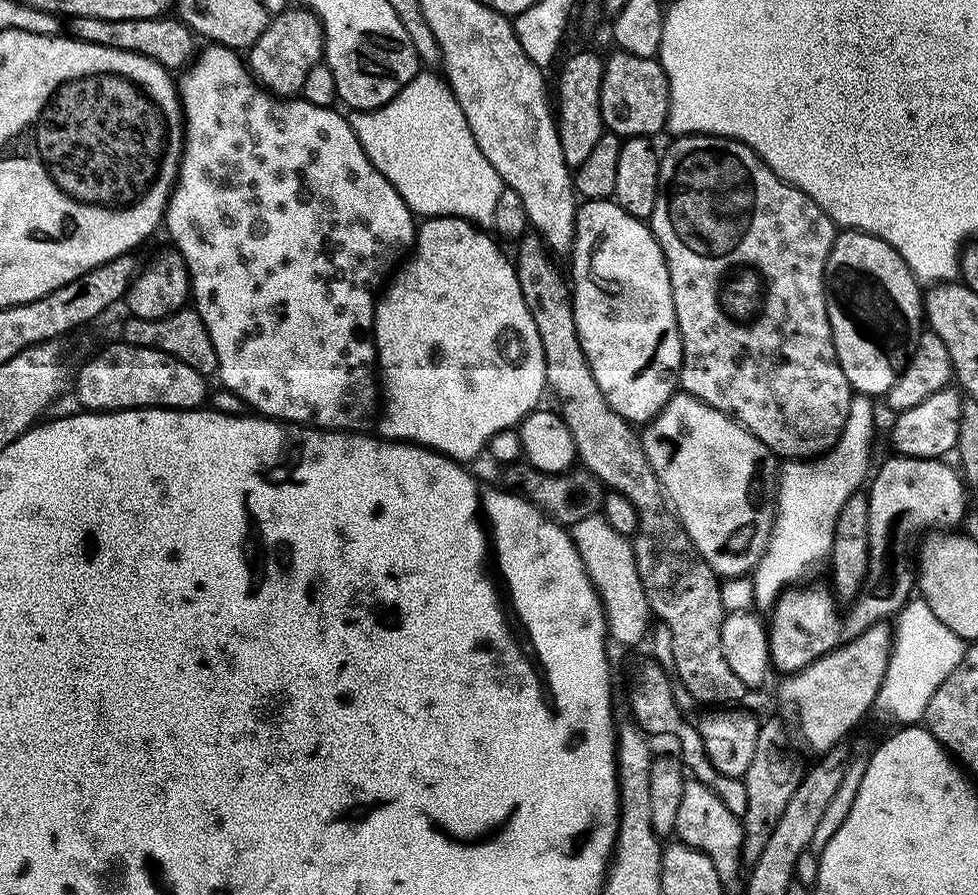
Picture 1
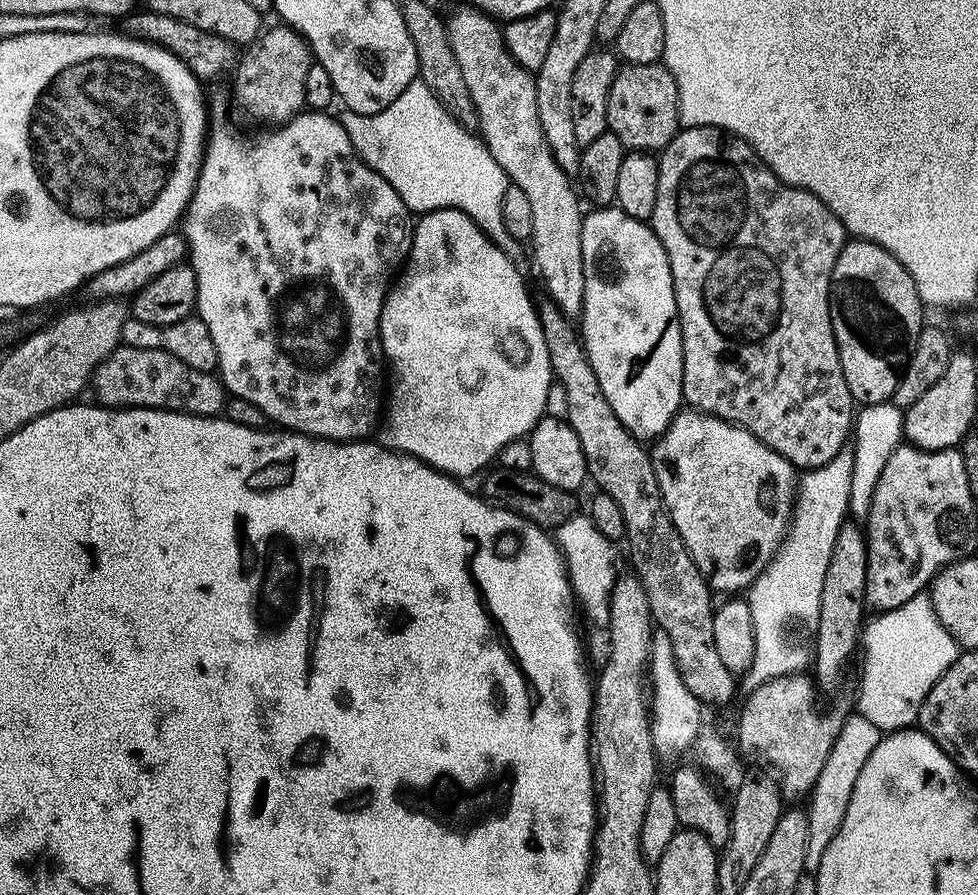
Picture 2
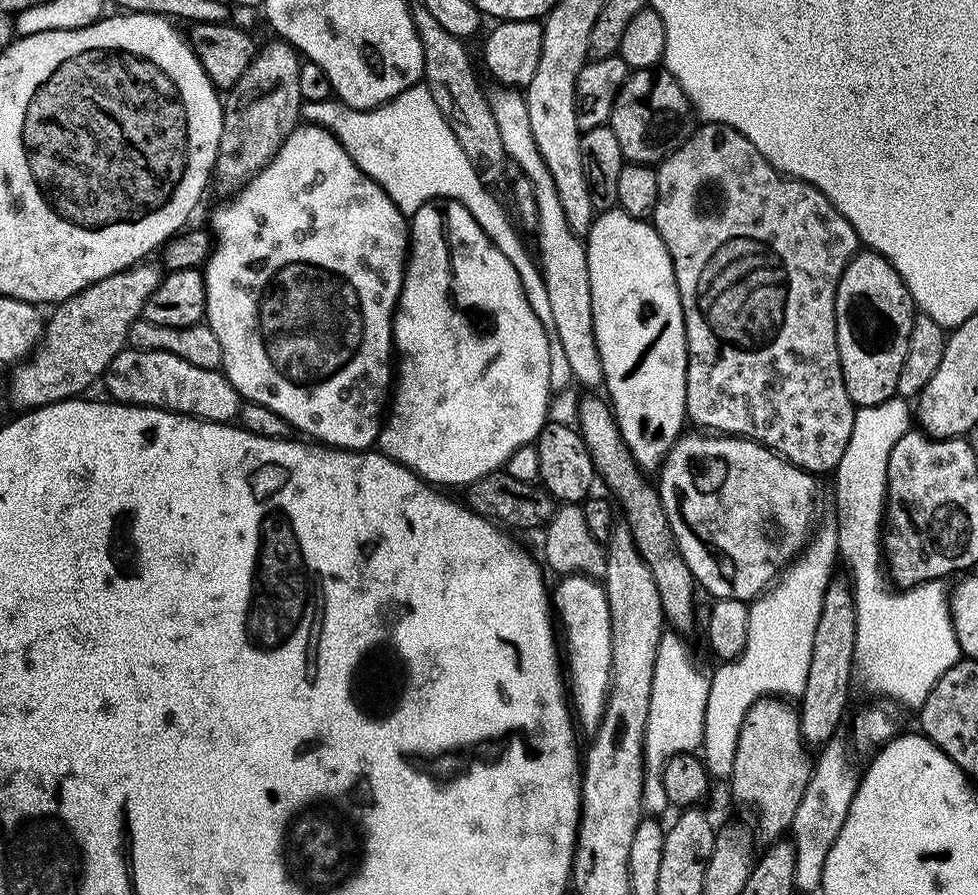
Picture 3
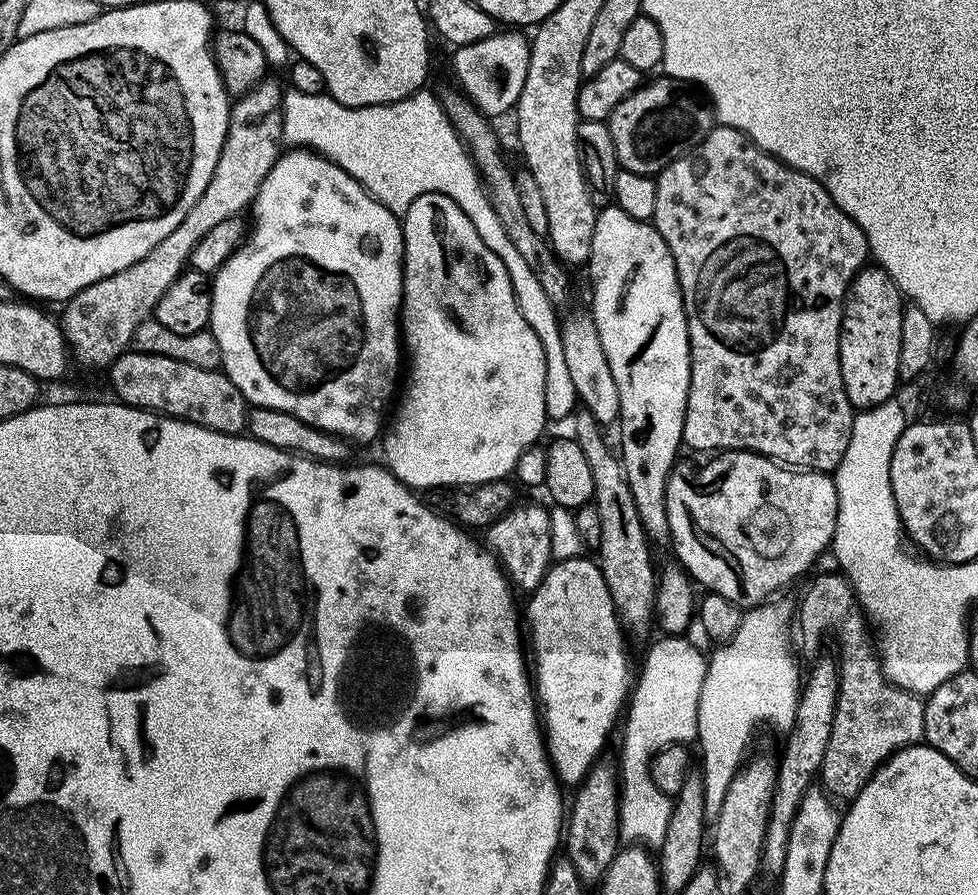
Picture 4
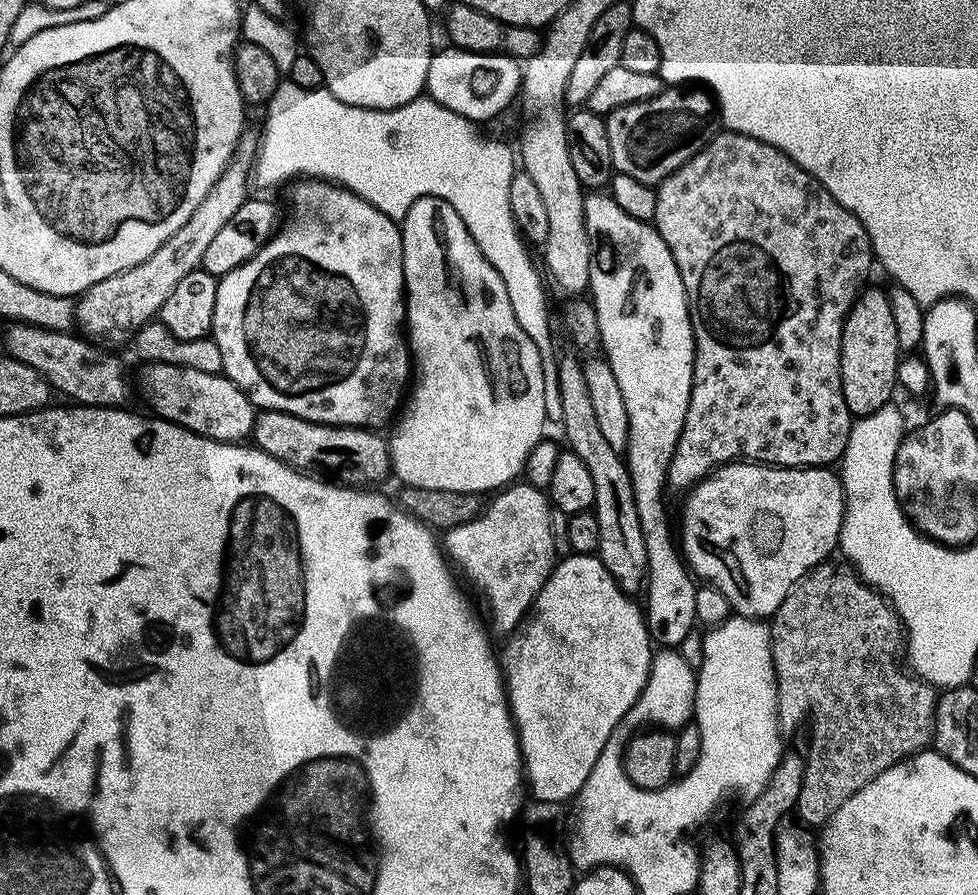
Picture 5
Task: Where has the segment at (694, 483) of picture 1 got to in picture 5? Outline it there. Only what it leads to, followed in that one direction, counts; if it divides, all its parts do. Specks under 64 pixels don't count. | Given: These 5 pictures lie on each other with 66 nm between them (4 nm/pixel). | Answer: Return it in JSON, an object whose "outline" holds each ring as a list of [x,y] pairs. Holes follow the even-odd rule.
{"outline":[[[733,462],[715,468],[703,480],[693,484],[685,495],[689,496],[684,500],[678,540],[687,567],[701,581],[720,591],[739,615],[775,616],[793,586],[812,569],[825,563],[832,551],[837,551],[844,521],[844,486],[839,475],[832,471],[828,466],[778,468],[755,462]]]}

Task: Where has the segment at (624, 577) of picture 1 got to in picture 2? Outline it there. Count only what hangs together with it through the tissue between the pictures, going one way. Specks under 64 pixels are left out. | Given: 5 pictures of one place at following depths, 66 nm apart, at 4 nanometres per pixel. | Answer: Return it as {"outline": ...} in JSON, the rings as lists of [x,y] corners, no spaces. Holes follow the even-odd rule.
{"outline":[[[578,512],[560,524],[555,531],[554,539],[564,556],[569,580],[573,587],[573,595],[582,605],[583,613],[585,610],[589,620],[596,627],[601,630],[607,629],[610,620],[613,586],[616,585],[618,579],[615,543],[601,534],[594,526],[593,520],[584,512]]]}

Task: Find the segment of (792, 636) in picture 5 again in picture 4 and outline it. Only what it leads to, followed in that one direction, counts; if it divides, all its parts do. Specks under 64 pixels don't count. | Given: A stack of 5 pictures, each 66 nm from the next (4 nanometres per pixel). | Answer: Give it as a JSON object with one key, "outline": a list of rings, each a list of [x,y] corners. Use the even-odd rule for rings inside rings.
{"outline":[[[832,572],[816,576],[809,582],[800,608],[798,604],[798,632],[804,635],[808,644],[814,643],[823,632],[836,632],[836,640],[840,643],[840,685],[834,722],[818,776],[821,781],[824,779],[823,787],[833,797],[841,796],[848,802],[862,791],[885,760],[900,749],[924,740],[924,700],[917,693],[907,692],[888,681],[880,667],[873,637],[872,640],[868,637],[869,621],[848,577]]]}

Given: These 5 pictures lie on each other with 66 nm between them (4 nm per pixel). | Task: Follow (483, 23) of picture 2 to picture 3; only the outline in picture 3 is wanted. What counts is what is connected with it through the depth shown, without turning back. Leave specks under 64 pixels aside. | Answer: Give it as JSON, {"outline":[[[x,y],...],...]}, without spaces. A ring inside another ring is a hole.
{"outline":[[[501,87],[501,92],[491,93],[490,103],[494,122],[498,122],[498,134],[502,134],[502,146],[505,157],[520,167],[519,171],[534,186],[534,198],[538,202],[538,222],[534,239],[540,247],[538,263],[540,273],[546,282],[546,295],[550,298],[552,311],[551,331],[558,342],[562,342],[562,351],[570,362],[572,379],[584,390],[599,389],[604,382],[602,358],[598,354],[598,342],[594,338],[594,310],[590,294],[590,270],[588,269],[588,249],[581,237],[570,230],[566,222],[566,214],[562,210],[562,198],[558,198],[558,190],[554,186],[554,178],[550,178],[550,170],[546,170],[546,162],[542,162],[542,154],[538,154],[538,146],[534,142],[534,133],[530,130],[530,114],[526,114],[526,102],[523,91],[511,87]]]}

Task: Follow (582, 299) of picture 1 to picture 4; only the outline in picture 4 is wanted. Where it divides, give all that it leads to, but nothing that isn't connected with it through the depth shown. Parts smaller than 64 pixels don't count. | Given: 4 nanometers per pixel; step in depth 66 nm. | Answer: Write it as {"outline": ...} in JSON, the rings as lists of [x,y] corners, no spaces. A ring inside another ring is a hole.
{"outline":[[[609,206],[599,209],[596,217],[592,257],[588,260],[586,271],[592,275],[590,311],[596,319],[602,350],[606,350],[606,362],[610,362],[610,374],[614,374],[620,395],[618,455],[634,494],[644,531],[653,545],[667,545],[672,535],[670,522],[666,518],[666,486],[678,463],[676,444],[678,448],[678,442],[684,439],[684,415],[690,386],[688,319],[684,313],[684,299],[676,277],[674,258],[651,223],[630,218],[630,214],[622,209]]]}

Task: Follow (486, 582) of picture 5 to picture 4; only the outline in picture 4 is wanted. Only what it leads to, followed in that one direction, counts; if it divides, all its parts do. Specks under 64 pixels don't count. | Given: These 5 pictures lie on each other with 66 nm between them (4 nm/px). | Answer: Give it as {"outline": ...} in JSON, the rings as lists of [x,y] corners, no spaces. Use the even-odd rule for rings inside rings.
{"outline":[[[517,503],[505,516],[499,516],[486,529],[486,544],[500,561],[509,581],[524,594],[531,594],[540,585],[553,563],[550,546],[549,509],[540,504]]]}

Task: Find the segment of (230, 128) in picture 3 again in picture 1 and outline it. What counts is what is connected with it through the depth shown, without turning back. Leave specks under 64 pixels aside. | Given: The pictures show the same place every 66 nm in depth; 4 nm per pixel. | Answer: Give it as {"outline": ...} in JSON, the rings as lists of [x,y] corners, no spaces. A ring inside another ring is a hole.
{"outline":[[[289,6],[271,17],[262,30],[262,38],[247,49],[246,63],[257,81],[267,91],[288,98],[299,93],[306,82],[306,74],[324,60],[324,25],[316,13],[303,6]]]}

